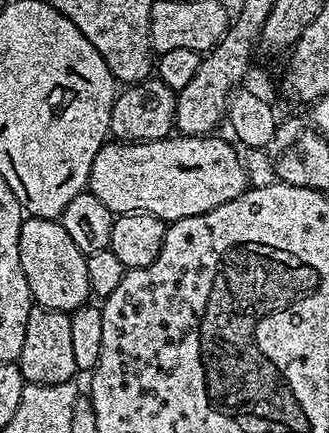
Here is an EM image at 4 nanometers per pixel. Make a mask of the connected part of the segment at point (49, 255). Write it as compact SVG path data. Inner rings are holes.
M38 216L22 219L19 262L23 266L23 274L27 278L34 305L72 314L77 308L90 303L85 256L79 246L75 246L75 241L71 239L71 234L67 234L60 219L48 220Z

